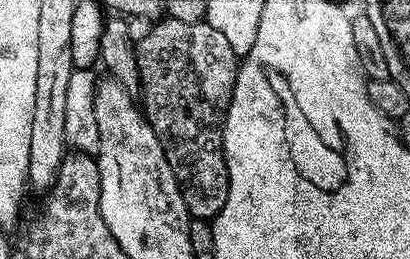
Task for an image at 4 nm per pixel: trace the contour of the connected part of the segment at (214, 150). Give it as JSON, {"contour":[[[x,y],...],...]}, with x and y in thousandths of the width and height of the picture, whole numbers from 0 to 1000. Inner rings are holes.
{"contour":[[[415,69],[371,89],[363,131],[332,166],[329,205],[349,444],[373,486],[383,548],[393,548],[393,579],[412,625],[412,656],[422,656],[422,687],[432,687],[456,815],[473,846],[522,853],[524,830],[549,795],[549,764],[559,764],[559,672],[544,591],[544,471],[563,405],[585,220],[568,208],[568,178],[559,178],[559,162],[532,116],[520,116],[520,100],[493,77],[432,85]]]}

